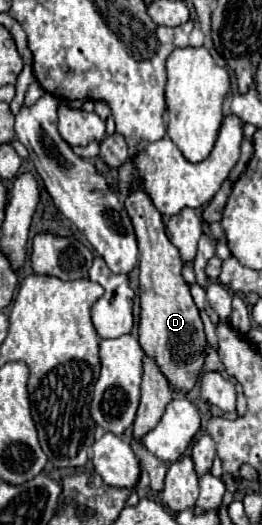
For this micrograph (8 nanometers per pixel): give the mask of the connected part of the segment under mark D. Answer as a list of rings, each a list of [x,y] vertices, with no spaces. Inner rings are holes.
[[[135,186],[131,196],[127,196],[125,200],[125,208],[133,220],[139,244],[139,346],[145,356],[157,362],[165,378],[169,378],[171,390],[187,394],[189,390],[193,390],[205,364],[207,340],[199,308],[195,306],[189,286],[181,276],[181,254],[167,238],[161,214],[157,212],[149,196]]]

